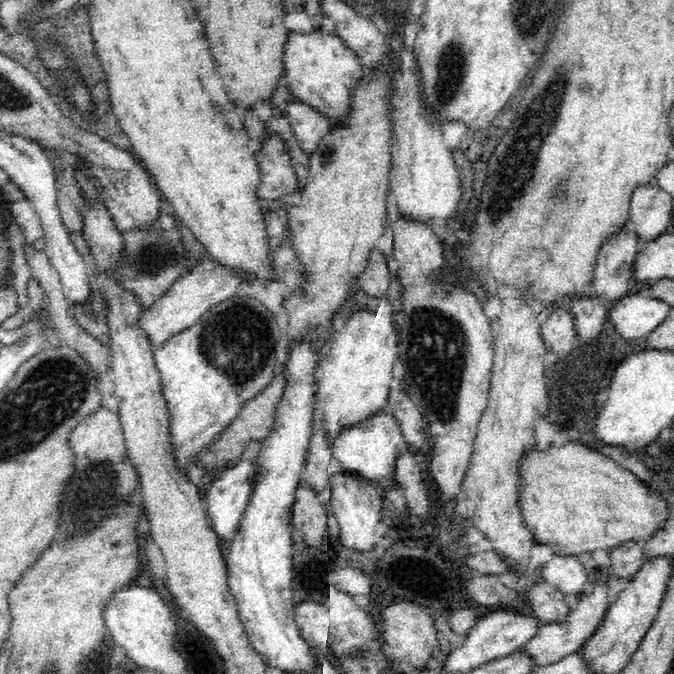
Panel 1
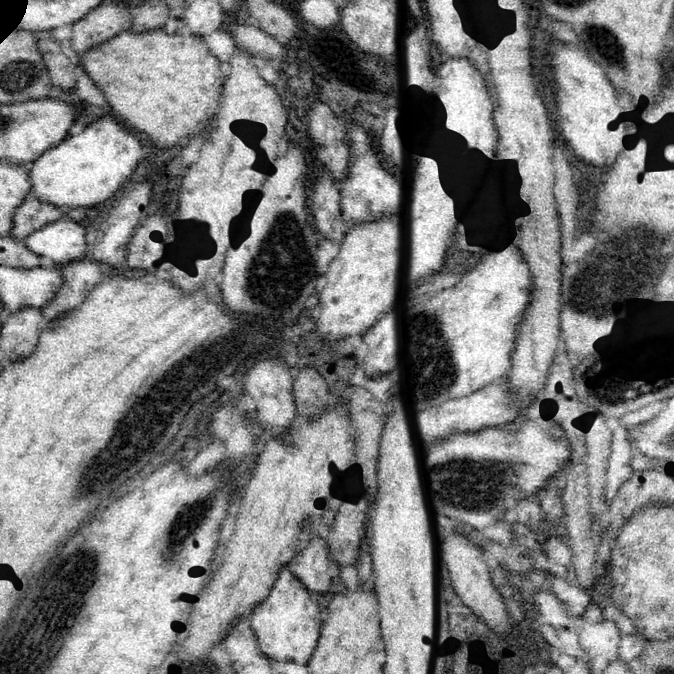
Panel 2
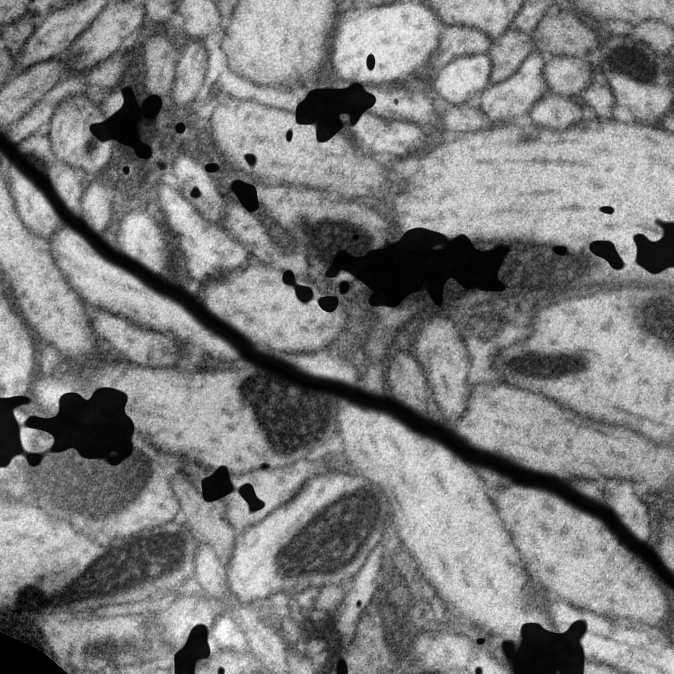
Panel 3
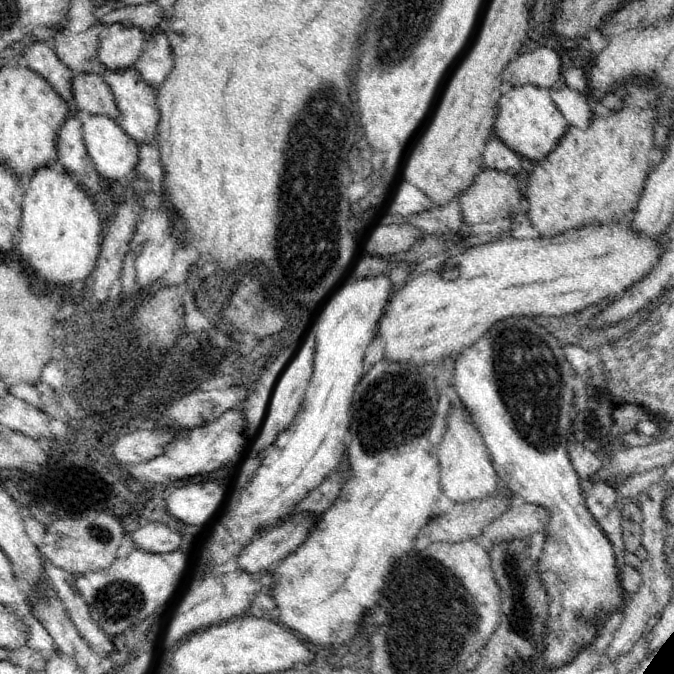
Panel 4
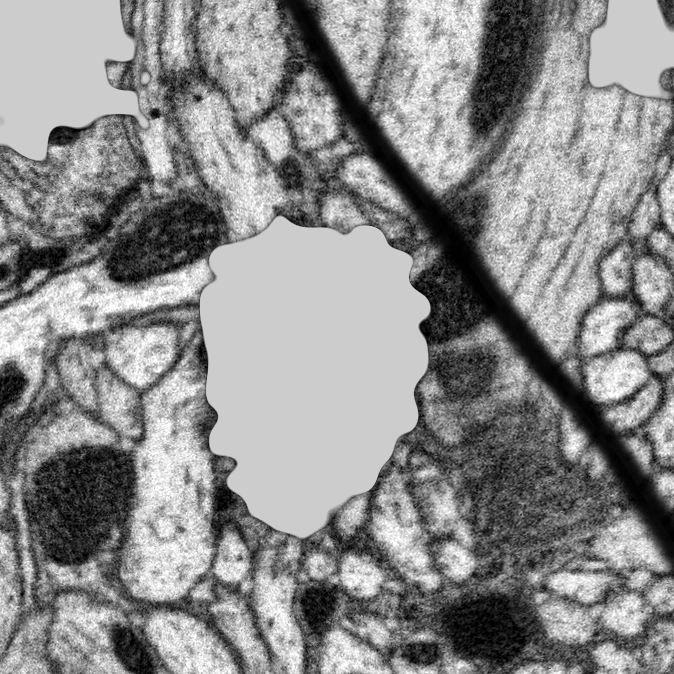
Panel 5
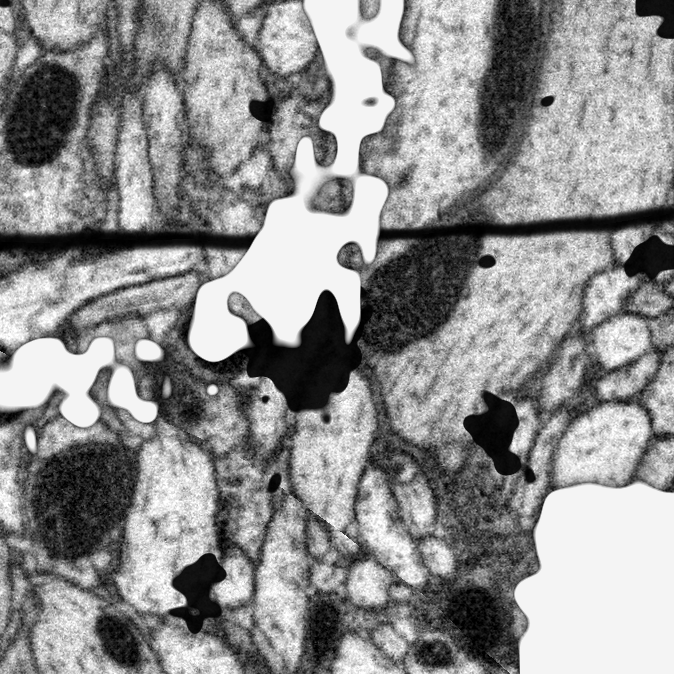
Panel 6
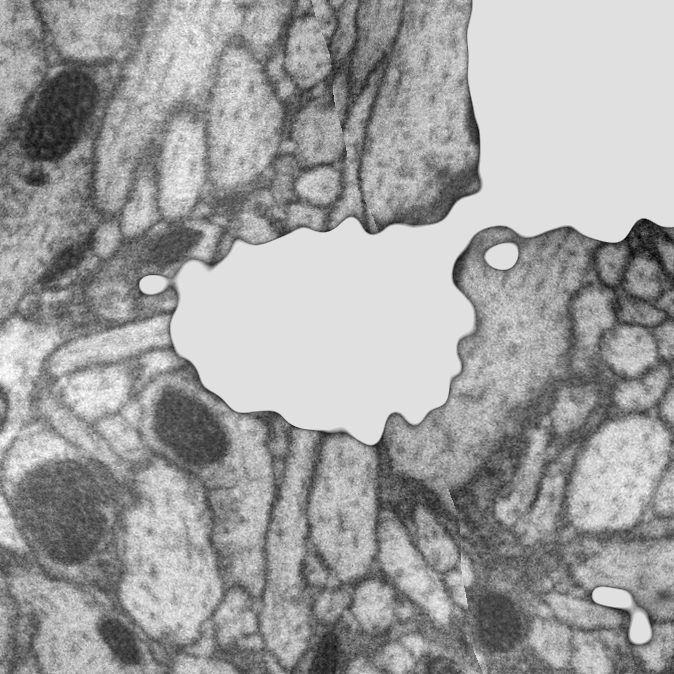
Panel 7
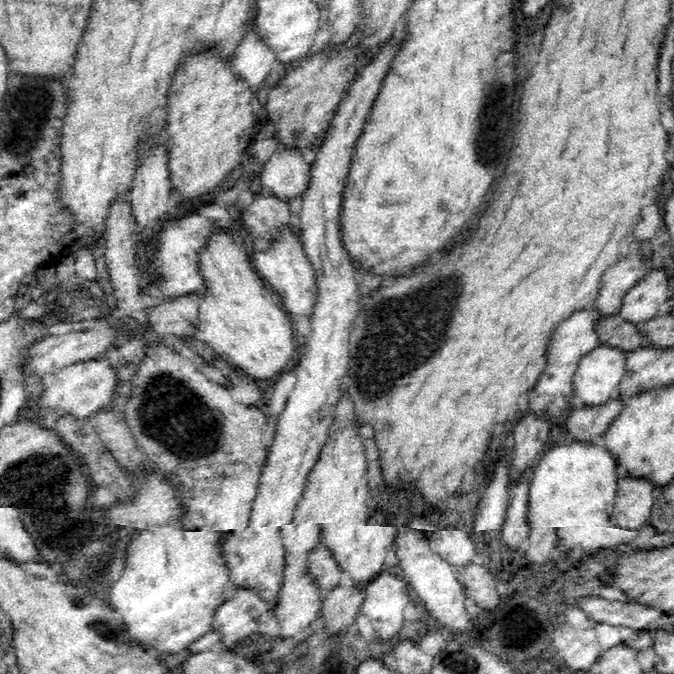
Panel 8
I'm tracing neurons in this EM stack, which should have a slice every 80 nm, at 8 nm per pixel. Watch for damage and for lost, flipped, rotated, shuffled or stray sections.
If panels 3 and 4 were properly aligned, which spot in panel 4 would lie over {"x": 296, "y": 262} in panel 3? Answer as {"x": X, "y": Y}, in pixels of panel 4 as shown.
{"x": 263, "y": 356}

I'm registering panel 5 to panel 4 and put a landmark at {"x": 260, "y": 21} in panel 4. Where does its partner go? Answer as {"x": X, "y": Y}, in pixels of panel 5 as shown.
{"x": 575, "y": 156}

